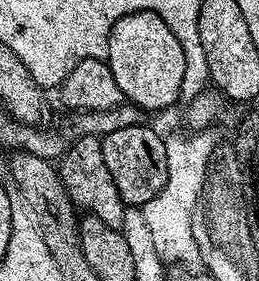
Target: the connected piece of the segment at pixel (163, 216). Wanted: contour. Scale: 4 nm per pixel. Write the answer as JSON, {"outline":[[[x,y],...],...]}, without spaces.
{"outline":[[[166,137],[168,151],[168,179],[156,195],[146,205],[141,206],[144,220],[148,223],[150,240],[156,255],[165,263],[194,263],[199,260],[196,239],[192,233],[192,219],[196,203],[206,185],[206,173],[212,168],[210,156],[214,145],[202,137]]]}

